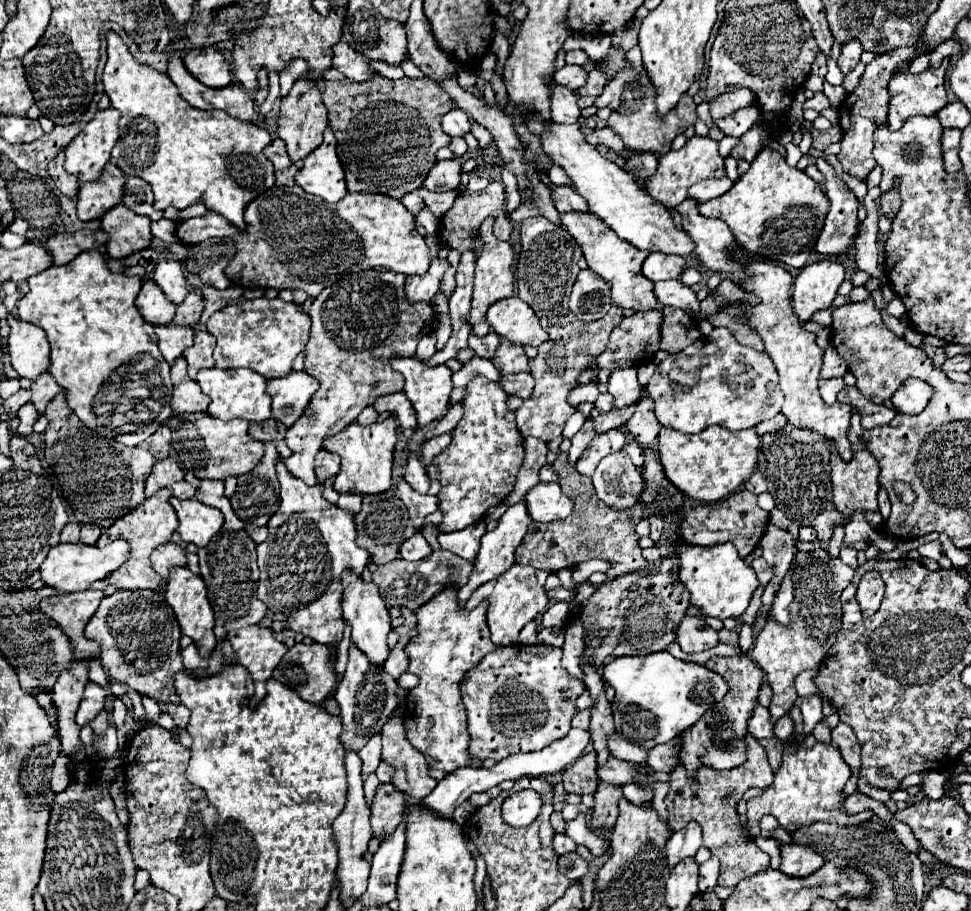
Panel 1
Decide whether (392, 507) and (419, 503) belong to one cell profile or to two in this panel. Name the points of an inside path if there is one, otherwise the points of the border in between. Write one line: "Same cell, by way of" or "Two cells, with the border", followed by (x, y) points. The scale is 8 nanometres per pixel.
Two cells, with the border (396, 494), (396, 496), (400, 498), (402, 502), (404, 502), (407, 509)

